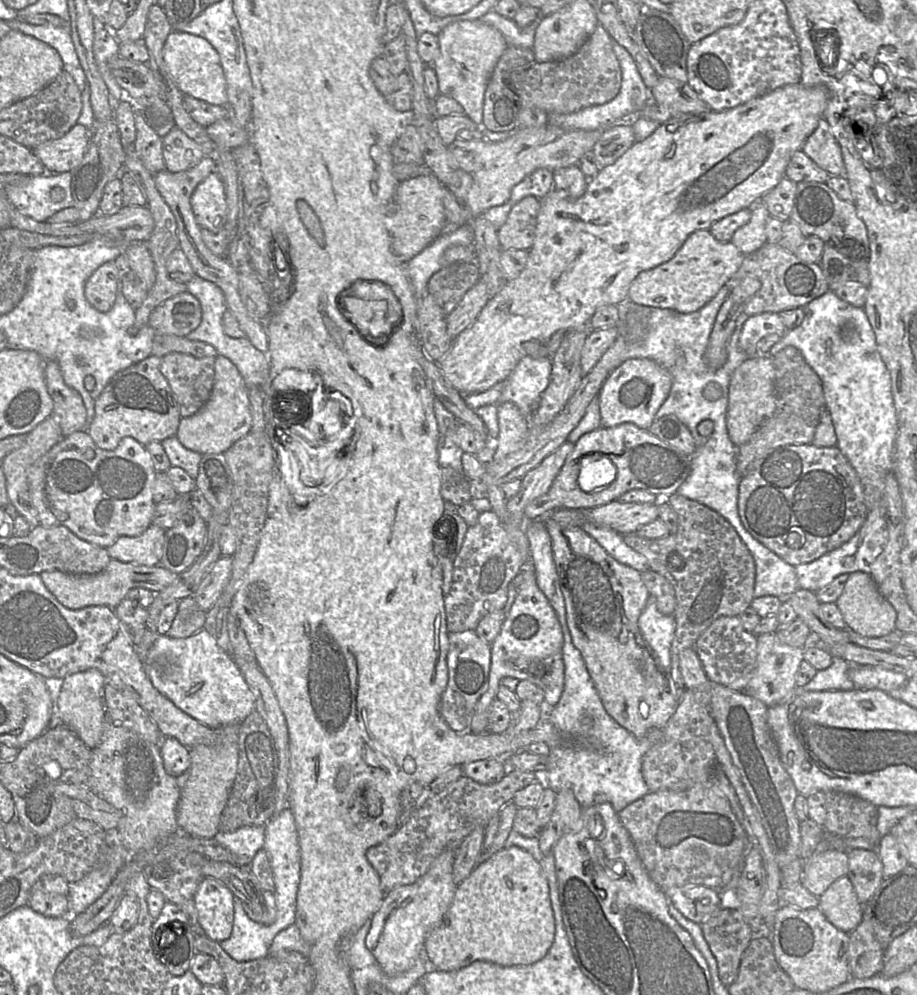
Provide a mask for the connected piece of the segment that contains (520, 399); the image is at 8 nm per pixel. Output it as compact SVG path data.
M530 356L523 357L508 376L508 378L504 380L505 387L497 400L496 405L504 402L514 403L520 412L526 417L529 425L529 421L532 418L532 415L539 407L541 394L548 387L551 370L551 358L543 357L535 359Z

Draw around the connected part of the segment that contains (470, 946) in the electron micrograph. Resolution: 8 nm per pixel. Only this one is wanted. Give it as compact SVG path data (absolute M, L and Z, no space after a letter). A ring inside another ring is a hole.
M512 846L502 848L477 865L469 877L457 886L452 904L426 939L425 951L431 967L446 972L459 970L476 961L505 967L527 966L547 955L554 938L555 918L548 880L540 861L526 850Z

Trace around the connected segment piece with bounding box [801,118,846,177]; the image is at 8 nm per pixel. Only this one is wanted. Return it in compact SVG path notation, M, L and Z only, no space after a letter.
M826 119L819 120L817 128L806 139L801 150L830 175L845 177L841 148Z

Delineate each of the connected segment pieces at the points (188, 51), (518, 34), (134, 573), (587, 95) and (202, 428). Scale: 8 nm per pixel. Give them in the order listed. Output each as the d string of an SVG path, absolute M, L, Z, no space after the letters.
M174 30L167 37L162 54L168 74L184 95L213 105L228 104L226 79L219 54L205 38Z
M494 10L484 14L480 20L496 28L505 38L507 45L533 49L536 29L542 16L525 28L519 27L515 20L508 19Z
M112 558L105 569L97 574L71 574L58 570L40 573L40 577L47 589L62 605L71 610L97 605L114 609L126 598L131 589L142 587L156 594L175 582L178 575L160 564L155 566L134 565Z
M600 23L572 56L557 61L535 62L528 69L510 75L510 87L520 99L520 108L536 107L548 114L568 114L589 106L607 103L618 95L621 85L622 71L612 47L612 37Z
M218 355L214 363L214 383L211 394L195 414L180 419L176 438L188 450L201 455L224 453L250 432L252 416L248 387L237 367L226 357Z

